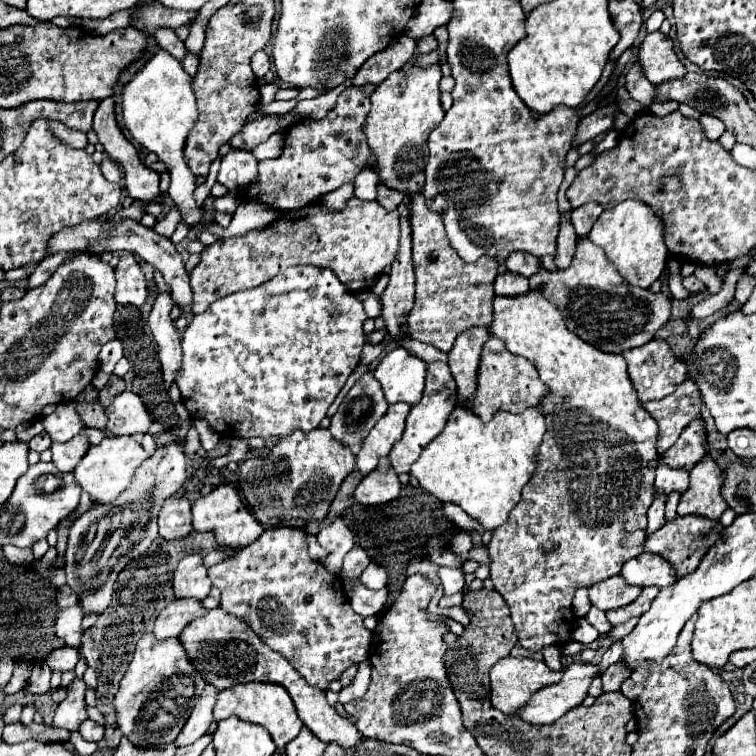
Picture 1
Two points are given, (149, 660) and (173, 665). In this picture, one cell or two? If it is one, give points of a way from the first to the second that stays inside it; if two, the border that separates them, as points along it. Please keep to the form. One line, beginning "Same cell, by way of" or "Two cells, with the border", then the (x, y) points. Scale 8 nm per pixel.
Same cell, by way of (161, 659)

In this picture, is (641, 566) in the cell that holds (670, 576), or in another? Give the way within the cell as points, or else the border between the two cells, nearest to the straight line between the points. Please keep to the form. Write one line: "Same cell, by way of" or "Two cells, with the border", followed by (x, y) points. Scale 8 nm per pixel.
Same cell, by way of (653, 574)

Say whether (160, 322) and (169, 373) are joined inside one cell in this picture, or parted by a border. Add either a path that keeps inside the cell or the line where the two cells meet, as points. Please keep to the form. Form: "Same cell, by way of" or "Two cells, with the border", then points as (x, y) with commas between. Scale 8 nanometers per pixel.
Same cell, by way of (169, 348)

